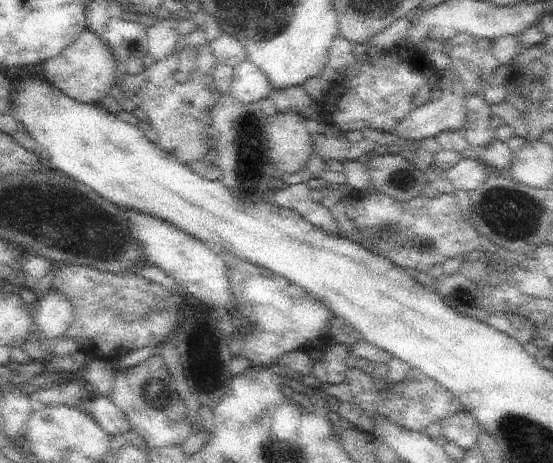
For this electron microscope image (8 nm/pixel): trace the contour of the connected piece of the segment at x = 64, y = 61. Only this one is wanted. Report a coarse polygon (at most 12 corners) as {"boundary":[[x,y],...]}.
{"boundary":[[89,28],[50,58],[44,79],[103,105],[122,70]]}

